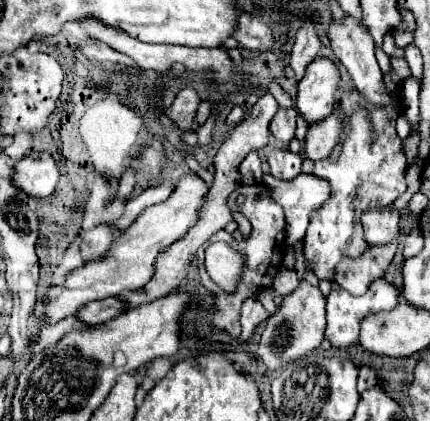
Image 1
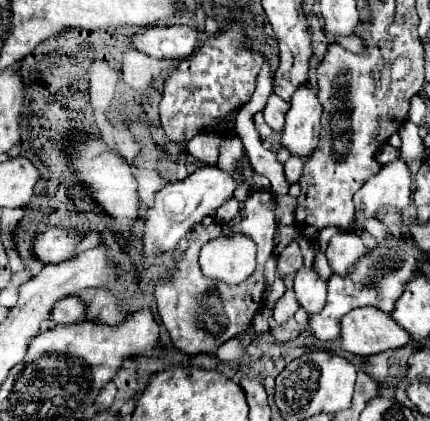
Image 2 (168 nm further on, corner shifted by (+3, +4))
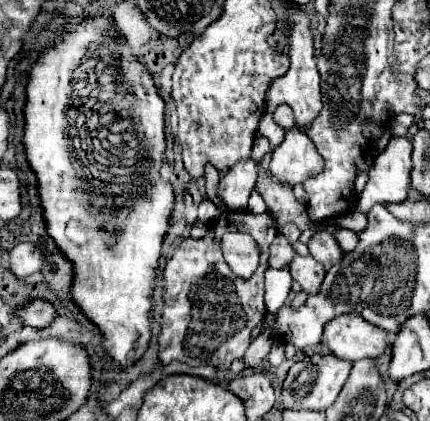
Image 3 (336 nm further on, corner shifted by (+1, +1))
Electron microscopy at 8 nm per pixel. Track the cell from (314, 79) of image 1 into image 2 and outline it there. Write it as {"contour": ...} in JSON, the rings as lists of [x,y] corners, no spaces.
{"contour":[[[307,84],[301,86],[291,98],[291,110],[285,118],[281,132],[281,148],[289,150],[291,156],[311,158],[317,148],[321,132],[321,104],[317,92]]]}

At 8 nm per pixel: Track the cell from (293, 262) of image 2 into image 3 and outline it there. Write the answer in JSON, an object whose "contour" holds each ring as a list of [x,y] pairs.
{"contour":[[[289,265],[281,269],[267,269],[265,271],[265,305],[271,313],[279,311],[281,305],[285,305],[289,293],[291,293],[291,271]]]}

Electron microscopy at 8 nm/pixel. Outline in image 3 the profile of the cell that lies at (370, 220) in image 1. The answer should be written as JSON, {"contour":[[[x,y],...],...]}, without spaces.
{"contour":[[[391,137],[385,151],[375,157],[371,177],[359,197],[357,209],[367,213],[375,203],[401,203],[411,187],[411,141]]]}

